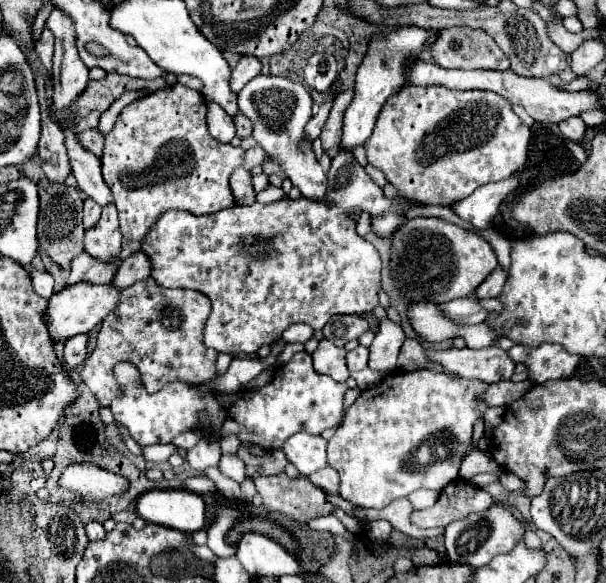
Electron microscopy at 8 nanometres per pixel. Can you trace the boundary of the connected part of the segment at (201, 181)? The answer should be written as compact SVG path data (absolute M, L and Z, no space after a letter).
M172 84L124 106L114 124L114 130L106 136L104 154L100 160L104 182L108 182L108 188L116 200L120 230L124 238L142 240L142 236L152 228L164 210L180 208L202 216L234 206L234 196L228 180L230 174L242 166L244 150L234 148L232 144L222 144L210 136L206 124L206 100L200 92L182 84Z

